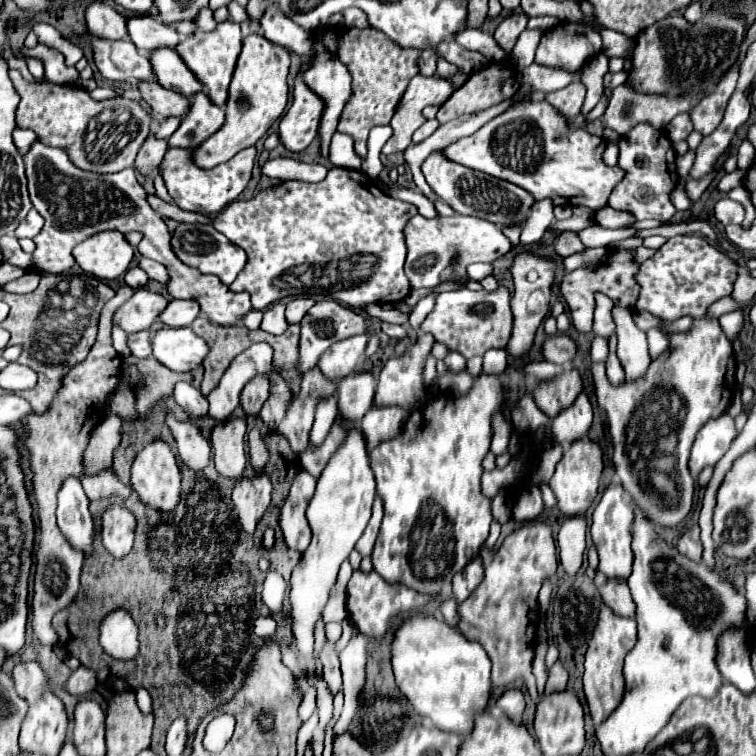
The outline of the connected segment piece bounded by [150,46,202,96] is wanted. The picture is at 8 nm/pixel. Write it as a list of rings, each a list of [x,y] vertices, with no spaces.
[[[160,46],[150,52],[150,64],[154,70],[156,80],[166,86],[168,90],[180,92],[184,96],[190,96],[194,92],[202,90],[202,84],[194,78],[194,74],[188,70],[188,66],[178,58],[176,50],[168,46]]]

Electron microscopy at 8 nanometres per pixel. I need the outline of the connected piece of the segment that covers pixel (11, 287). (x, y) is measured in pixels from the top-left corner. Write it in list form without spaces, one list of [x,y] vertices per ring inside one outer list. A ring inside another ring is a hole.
[[[26,272],[22,278],[18,278],[18,280],[12,280],[12,282],[8,282],[6,286],[2,286],[6,292],[12,292],[12,294],[30,294],[36,286],[38,286],[38,282],[40,282],[40,274],[36,274],[36,272]]]

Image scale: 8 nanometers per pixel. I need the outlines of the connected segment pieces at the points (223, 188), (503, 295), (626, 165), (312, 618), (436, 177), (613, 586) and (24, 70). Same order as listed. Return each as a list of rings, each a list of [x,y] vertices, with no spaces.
[[[250,146],[246,150],[240,150],[232,160],[216,166],[216,168],[200,168],[192,160],[192,148],[168,148],[166,156],[160,164],[160,172],[164,178],[164,184],[168,188],[168,194],[174,198],[176,206],[188,212],[200,212],[200,214],[216,214],[230,202],[234,202],[240,192],[246,188],[250,180],[250,170],[254,166],[256,148]]]
[[[500,286],[494,292],[472,292],[468,288],[442,292],[436,296],[434,310],[426,316],[420,333],[434,334],[436,342],[442,342],[450,352],[460,352],[464,358],[482,356],[490,348],[504,348],[512,330],[510,292]]]
[[[638,124],[634,130],[620,138],[620,158],[618,166],[626,170],[624,180],[612,190],[608,204],[618,210],[630,210],[636,220],[660,220],[666,222],[676,214],[676,208],[670,204],[670,192],[678,182],[676,172],[676,152],[672,142],[664,132],[654,130],[648,124]]]
[[[350,430],[342,448],[336,450],[336,454],[322,470],[322,476],[318,478],[316,494],[308,506],[308,522],[312,526],[314,536],[308,550],[302,554],[298,566],[292,570],[290,576],[292,634],[298,650],[298,662],[304,668],[304,672],[308,672],[308,676],[302,680],[308,684],[308,688],[316,688],[319,723],[314,738],[320,741],[324,739],[325,728],[332,718],[333,695],[326,680],[316,674],[314,626],[322,618],[322,610],[330,598],[332,586],[336,584],[340,564],[350,556],[354,544],[358,542],[370,520],[370,508],[374,496],[376,496],[376,482],[374,482],[374,472],[370,468],[370,458],[366,454],[366,442],[360,430]]]
[[[440,152],[430,154],[430,158],[424,160],[422,172],[424,172],[430,188],[438,194],[438,198],[444,200],[448,206],[452,206],[456,214],[476,216],[476,218],[488,220],[492,224],[498,224],[500,228],[522,226],[532,210],[532,204],[536,202],[534,196],[530,196],[524,188],[520,188],[512,182],[506,182],[506,180],[498,180],[494,176],[482,174],[482,172],[474,172],[474,170],[454,164],[450,160],[444,160]]]
[[[618,578],[606,580],[606,584],[600,588],[602,600],[606,606],[614,610],[618,616],[634,616],[634,602],[628,590],[626,582],[620,582]]]
[[[6,56],[6,62],[8,62],[9,69],[18,69],[21,71],[22,75],[24,76],[25,80],[29,82],[44,82],[47,81],[44,77],[43,79],[36,79],[34,78],[30,72],[28,71],[28,67],[26,62],[24,62],[24,58],[16,58],[16,56]]]

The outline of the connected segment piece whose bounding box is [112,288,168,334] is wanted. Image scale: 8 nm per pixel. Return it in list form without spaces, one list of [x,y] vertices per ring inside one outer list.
[[[140,288],[134,292],[134,296],[130,300],[126,300],[118,308],[112,322],[114,322],[114,326],[122,328],[128,334],[146,330],[152,326],[152,322],[162,312],[162,308],[166,308],[166,304],[168,304],[168,298],[164,298],[162,294]]]

